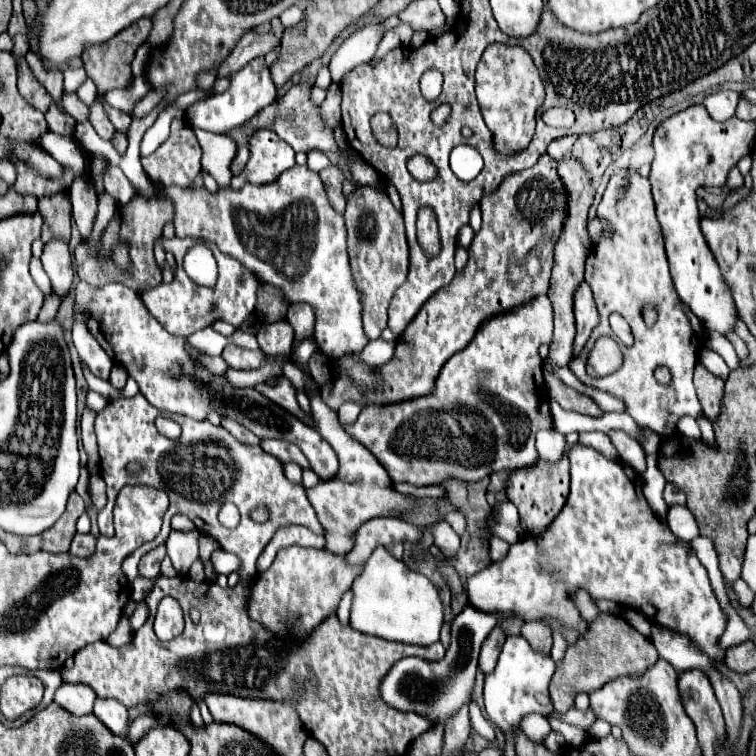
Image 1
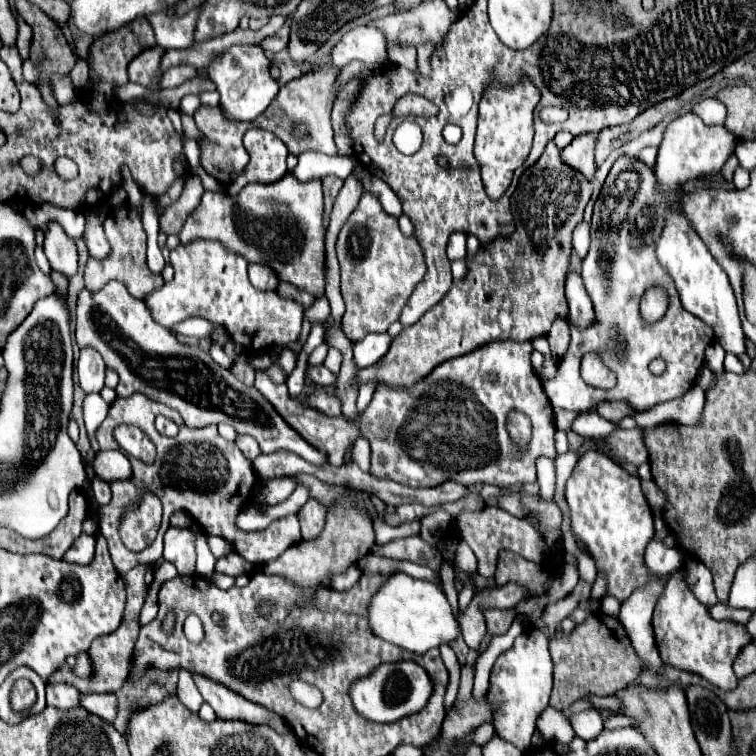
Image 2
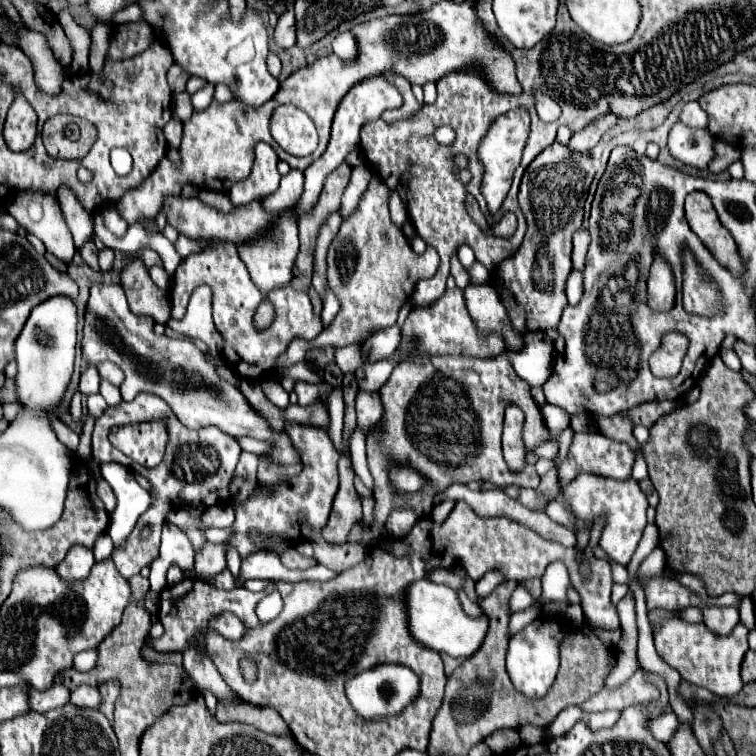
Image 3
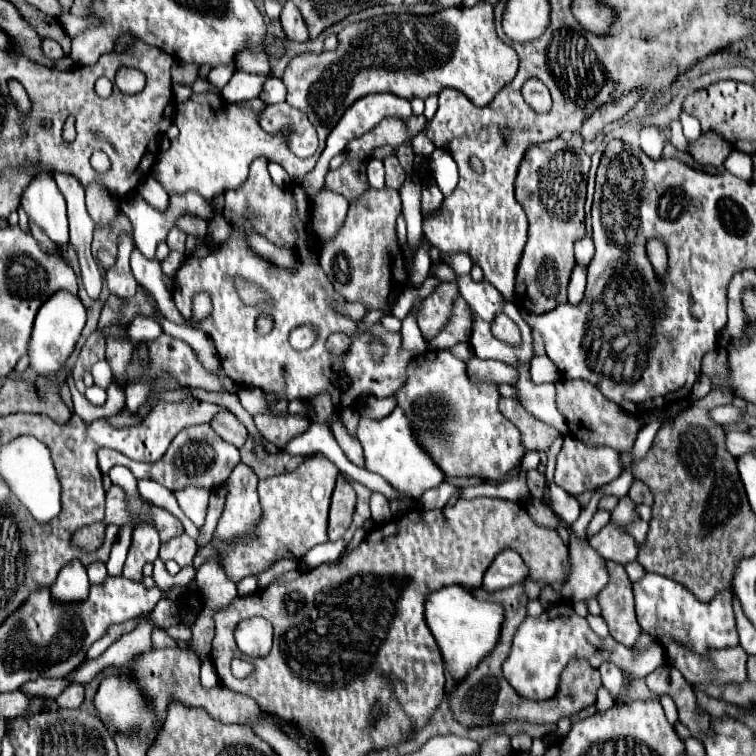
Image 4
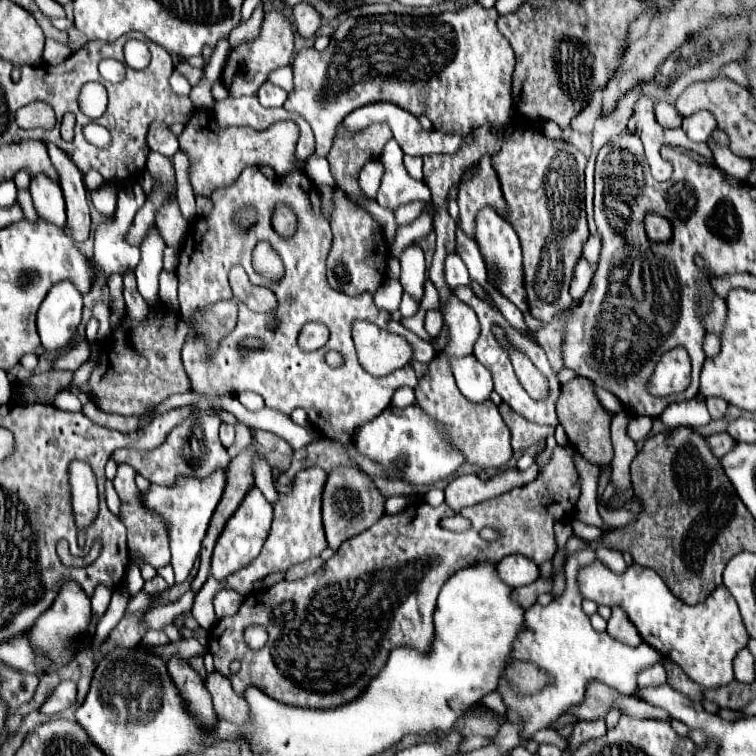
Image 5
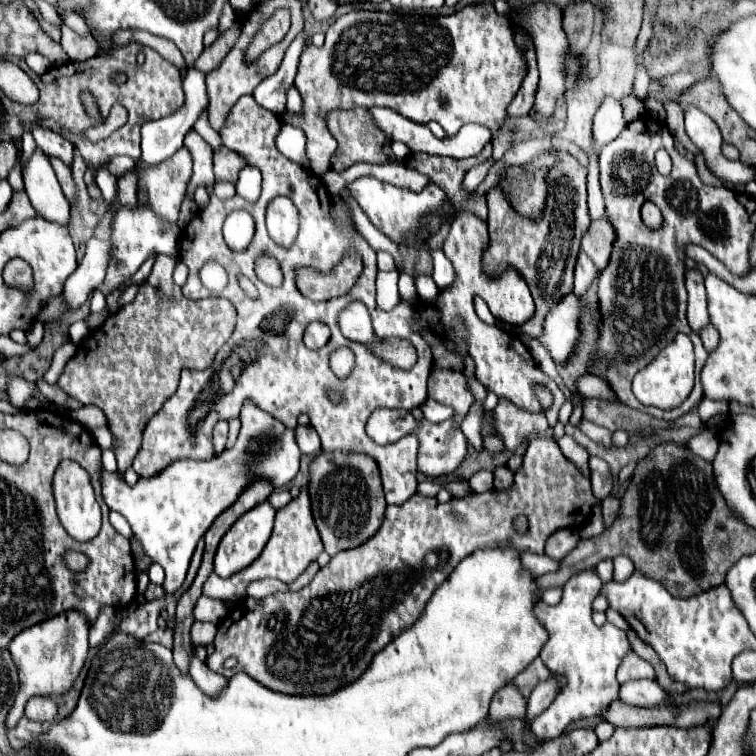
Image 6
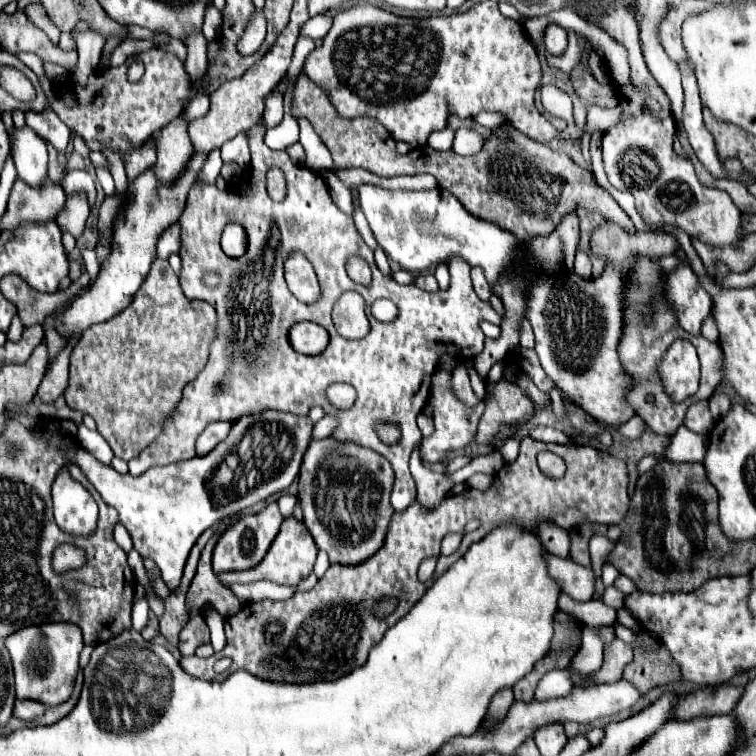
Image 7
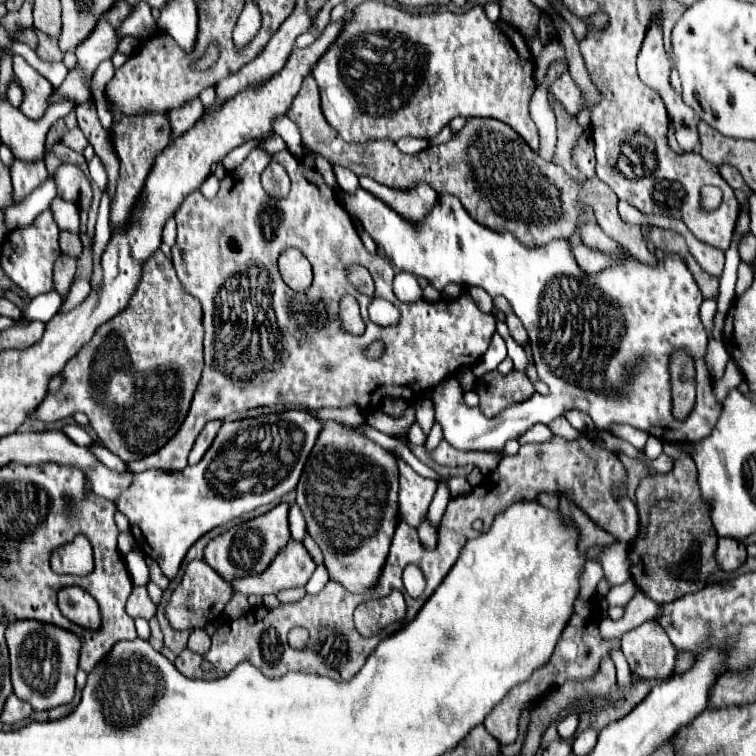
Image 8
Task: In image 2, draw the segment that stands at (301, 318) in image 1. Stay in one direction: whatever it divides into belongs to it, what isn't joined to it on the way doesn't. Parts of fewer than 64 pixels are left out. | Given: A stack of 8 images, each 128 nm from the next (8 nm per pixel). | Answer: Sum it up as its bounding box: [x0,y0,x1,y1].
[304,296,370,472]

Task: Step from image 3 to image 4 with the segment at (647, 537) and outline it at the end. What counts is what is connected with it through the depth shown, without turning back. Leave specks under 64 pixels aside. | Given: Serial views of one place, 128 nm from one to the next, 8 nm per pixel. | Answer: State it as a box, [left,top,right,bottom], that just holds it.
[628,520,648,546]

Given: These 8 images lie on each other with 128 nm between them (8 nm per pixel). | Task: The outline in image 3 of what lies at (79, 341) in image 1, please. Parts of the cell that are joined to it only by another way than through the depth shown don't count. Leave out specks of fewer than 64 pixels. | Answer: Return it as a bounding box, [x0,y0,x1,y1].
[80,366,102,396]

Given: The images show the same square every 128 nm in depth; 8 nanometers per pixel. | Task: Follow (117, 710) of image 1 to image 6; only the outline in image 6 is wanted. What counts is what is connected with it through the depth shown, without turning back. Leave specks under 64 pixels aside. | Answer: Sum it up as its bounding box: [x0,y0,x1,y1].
[24,696,58,722]

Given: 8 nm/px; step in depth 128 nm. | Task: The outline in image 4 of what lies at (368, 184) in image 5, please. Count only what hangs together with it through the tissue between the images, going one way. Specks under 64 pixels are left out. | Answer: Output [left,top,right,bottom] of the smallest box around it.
[366,160,384,188]

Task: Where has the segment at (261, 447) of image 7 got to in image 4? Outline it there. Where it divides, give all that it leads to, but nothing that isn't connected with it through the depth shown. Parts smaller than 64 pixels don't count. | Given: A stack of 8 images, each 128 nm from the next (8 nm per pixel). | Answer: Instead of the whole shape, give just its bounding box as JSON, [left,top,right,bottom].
[160,488,210,568]

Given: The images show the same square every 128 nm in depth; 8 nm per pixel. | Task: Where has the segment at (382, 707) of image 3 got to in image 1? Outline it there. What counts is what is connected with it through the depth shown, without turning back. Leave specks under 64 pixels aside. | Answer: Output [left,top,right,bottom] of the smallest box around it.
[380,606,504,726]

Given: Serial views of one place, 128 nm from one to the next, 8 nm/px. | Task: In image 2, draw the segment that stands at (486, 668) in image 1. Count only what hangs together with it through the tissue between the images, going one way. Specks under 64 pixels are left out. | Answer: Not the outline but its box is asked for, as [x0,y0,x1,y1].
[486,610,514,636]

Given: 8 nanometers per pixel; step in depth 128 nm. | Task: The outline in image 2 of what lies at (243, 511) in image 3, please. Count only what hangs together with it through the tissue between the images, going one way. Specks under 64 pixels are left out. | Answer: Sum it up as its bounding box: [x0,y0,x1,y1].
[254,340,556,488]

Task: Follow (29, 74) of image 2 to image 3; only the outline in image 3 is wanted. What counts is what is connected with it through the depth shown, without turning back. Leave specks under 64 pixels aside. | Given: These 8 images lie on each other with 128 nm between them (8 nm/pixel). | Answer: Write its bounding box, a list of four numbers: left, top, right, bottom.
[18,30,68,96]

